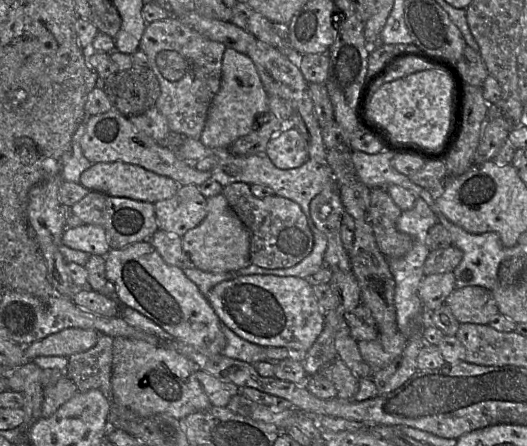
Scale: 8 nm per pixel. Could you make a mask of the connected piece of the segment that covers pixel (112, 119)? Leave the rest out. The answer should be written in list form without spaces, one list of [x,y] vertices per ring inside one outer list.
[[[116,109],[87,117],[86,132],[82,136],[81,150],[92,163],[122,161],[138,165],[158,175],[169,177],[180,186],[199,186],[211,178],[210,171],[200,171],[180,159],[171,149],[158,144],[154,139],[139,131],[130,120]]]

